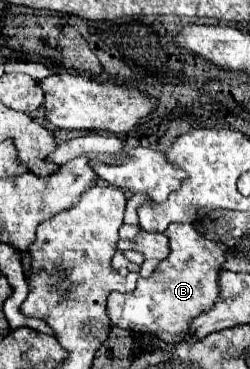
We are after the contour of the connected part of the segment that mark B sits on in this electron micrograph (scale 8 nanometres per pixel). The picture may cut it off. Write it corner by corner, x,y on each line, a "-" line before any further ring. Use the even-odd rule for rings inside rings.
171,224
165,236
169,238
171,258
161,262
149,278
139,278
133,292
113,292
107,300
107,314
113,326
147,332
167,344
177,344
185,342
183,336
189,336
191,320
215,306
221,292
219,272
225,262
227,246
207,240
193,224

